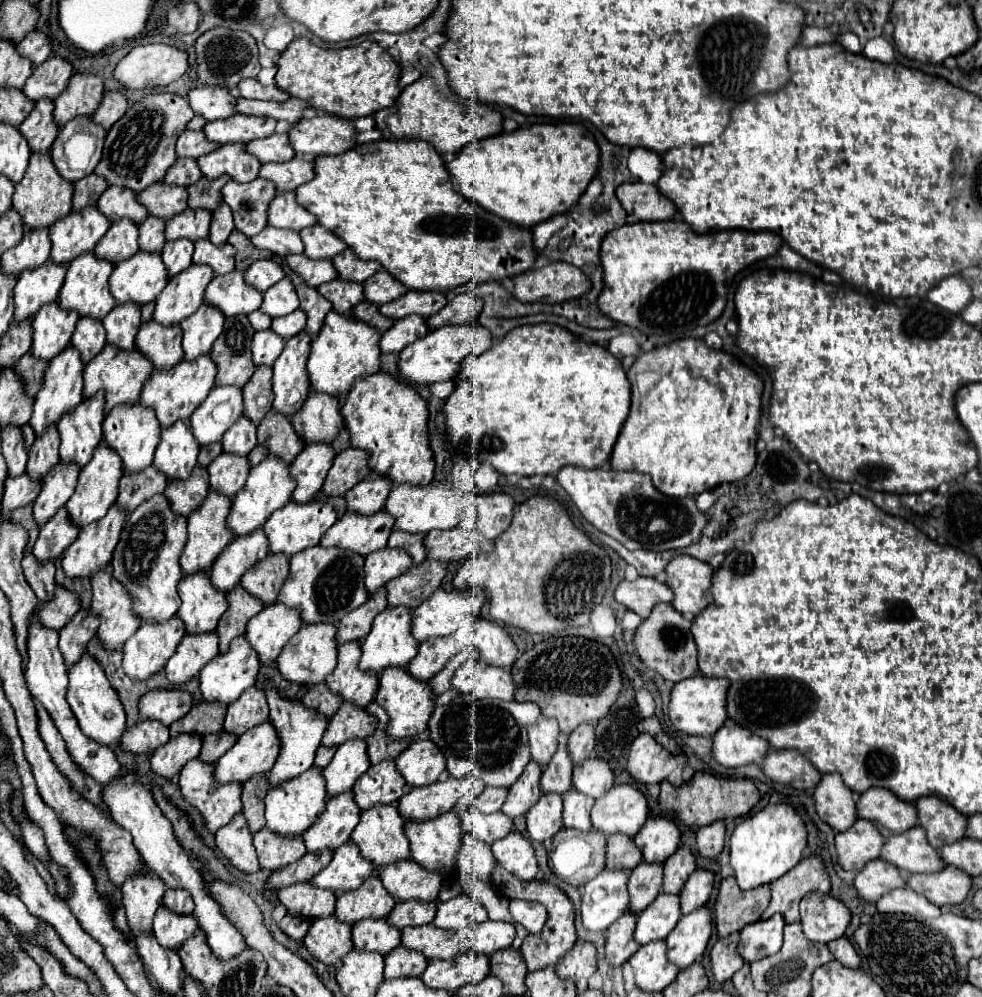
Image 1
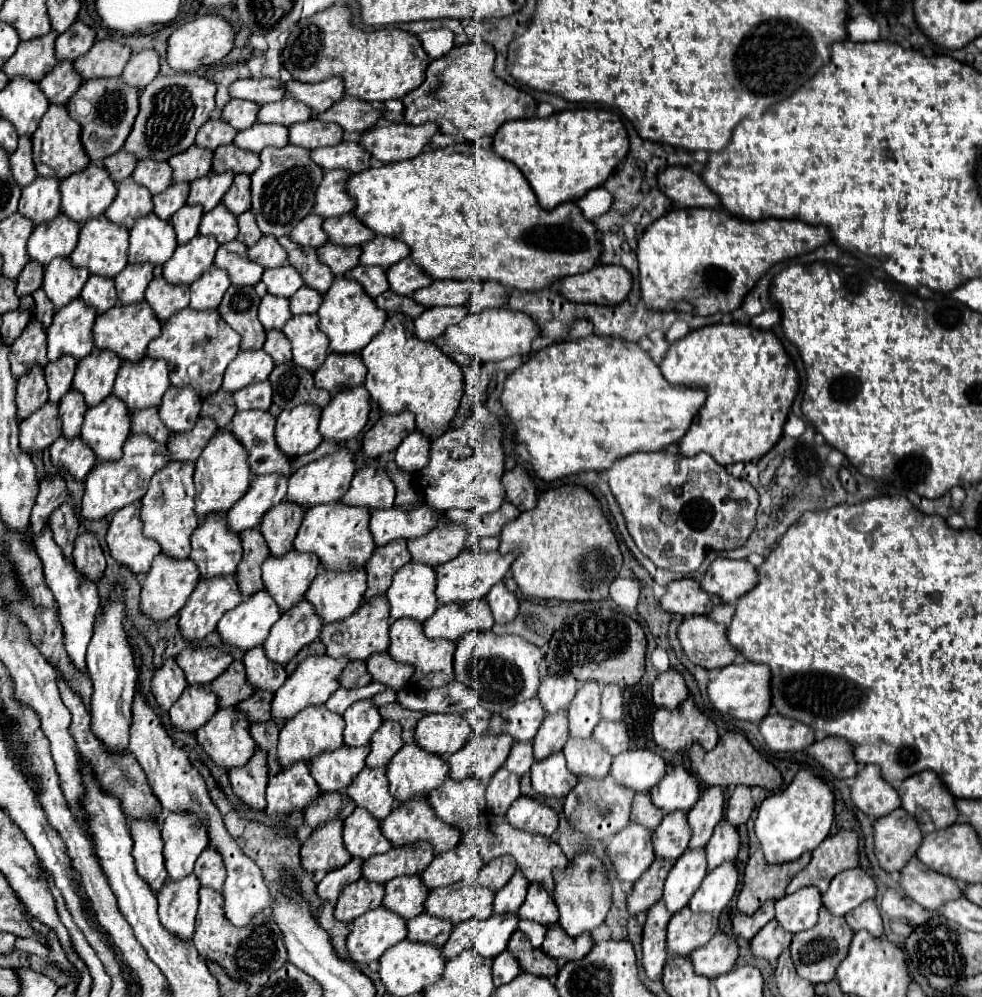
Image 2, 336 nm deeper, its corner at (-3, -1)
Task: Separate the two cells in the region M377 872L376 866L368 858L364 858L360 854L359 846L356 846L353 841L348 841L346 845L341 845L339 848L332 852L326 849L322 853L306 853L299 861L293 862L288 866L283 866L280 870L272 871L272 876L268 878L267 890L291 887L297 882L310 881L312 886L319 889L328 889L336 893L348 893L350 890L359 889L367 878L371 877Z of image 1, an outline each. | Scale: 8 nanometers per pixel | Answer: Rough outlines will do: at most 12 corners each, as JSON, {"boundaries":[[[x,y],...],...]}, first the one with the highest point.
{"boundaries":[[[353,841],[339,846],[312,886],[339,895],[377,872]],[[306,853],[299,861],[272,871],[267,890],[310,881],[334,853]]]}

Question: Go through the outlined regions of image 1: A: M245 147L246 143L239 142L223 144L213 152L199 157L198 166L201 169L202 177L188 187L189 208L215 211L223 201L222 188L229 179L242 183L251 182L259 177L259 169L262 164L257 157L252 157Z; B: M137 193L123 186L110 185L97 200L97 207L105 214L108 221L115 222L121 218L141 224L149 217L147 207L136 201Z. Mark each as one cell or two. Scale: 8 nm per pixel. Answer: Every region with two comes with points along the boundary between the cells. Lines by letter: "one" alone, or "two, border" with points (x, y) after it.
A: two, border (202, 177), (212, 178), (225, 173), (230, 178)
B: one

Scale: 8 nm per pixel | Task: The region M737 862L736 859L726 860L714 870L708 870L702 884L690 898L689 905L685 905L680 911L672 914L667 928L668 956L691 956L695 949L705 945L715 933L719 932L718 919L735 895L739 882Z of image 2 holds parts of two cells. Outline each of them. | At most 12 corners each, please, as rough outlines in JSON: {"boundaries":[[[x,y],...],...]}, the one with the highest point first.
{"boundaries":[[[737,860],[708,870],[690,898],[719,918],[738,885]],[[689,905],[672,914],[668,956],[691,956],[719,932],[718,919]]]}

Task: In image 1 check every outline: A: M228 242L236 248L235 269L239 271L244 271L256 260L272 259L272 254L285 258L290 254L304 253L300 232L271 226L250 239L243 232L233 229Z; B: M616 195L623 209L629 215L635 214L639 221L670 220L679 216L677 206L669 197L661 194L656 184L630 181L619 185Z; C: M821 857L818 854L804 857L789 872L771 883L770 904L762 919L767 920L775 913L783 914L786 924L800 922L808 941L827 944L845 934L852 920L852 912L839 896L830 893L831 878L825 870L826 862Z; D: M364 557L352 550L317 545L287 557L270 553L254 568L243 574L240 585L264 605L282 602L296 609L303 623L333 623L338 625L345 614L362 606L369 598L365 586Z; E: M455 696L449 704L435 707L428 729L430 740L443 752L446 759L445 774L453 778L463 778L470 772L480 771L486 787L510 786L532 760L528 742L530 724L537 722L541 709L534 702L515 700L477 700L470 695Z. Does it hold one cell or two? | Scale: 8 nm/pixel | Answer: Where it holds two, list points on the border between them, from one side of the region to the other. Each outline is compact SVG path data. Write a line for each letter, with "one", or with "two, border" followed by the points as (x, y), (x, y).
A: two, border (250, 239), (257, 248), (268, 249), (272, 253)
B: one
C: two, border (829, 893), (821, 892), (818, 889), (808, 892), (799, 903), (800, 921)
D: two, border (289, 558), (288, 574), (278, 591), (278, 600)
E: one

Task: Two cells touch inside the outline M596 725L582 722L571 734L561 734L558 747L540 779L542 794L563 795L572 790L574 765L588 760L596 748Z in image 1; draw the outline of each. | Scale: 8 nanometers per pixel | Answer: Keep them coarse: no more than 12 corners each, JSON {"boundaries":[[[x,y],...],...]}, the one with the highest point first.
{"boundaries":[[[582,722],[568,734],[574,765],[596,748],[596,725]],[[568,735],[540,779],[542,794],[563,795],[572,790],[574,763]]]}

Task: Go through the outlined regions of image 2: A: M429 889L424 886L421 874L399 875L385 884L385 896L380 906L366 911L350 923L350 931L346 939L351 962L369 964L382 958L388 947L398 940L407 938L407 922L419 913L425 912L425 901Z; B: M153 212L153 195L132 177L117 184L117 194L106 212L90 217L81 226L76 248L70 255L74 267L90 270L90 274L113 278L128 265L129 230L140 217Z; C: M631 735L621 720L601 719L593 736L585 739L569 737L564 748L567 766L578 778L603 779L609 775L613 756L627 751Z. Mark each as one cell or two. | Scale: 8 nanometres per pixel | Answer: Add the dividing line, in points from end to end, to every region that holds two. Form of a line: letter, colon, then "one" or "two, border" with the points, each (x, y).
A: two, border (380, 904), (390, 908), (407, 921)
B: two, border (105, 214), (113, 222), (123, 224), (128, 230)
C: two, border (593, 735), (602, 746), (612, 756)

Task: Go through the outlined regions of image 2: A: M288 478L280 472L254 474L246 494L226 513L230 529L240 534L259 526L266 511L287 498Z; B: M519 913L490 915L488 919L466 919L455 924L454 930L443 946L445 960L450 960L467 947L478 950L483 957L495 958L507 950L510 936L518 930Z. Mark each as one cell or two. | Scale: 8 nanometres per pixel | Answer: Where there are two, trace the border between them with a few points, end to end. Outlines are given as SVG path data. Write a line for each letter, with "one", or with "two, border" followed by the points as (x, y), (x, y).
A: one
B: one

